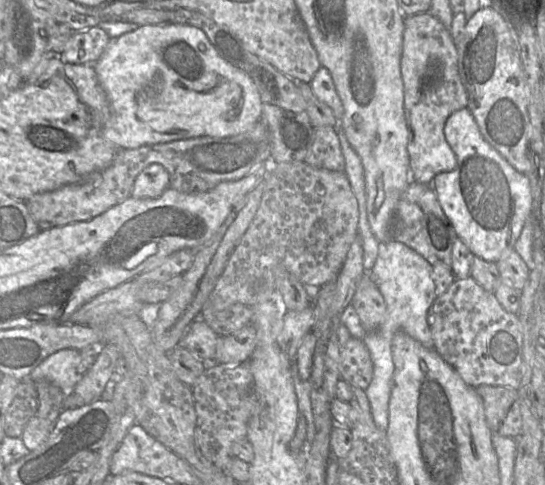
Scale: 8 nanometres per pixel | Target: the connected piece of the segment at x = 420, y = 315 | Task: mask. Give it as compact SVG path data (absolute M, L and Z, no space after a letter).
M390 240L379 243L375 264L366 274L370 274L390 313L385 327L399 327L399 331L407 333L423 346L433 348L427 323L428 311L436 298L432 265L405 244Z

